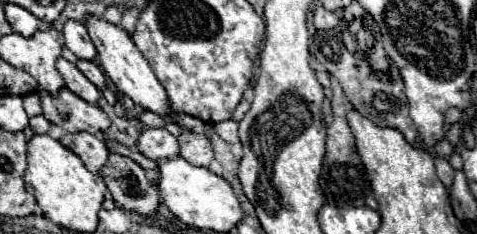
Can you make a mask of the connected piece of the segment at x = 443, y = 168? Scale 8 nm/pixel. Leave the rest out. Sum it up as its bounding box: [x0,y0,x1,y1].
[435,157,453,187]

